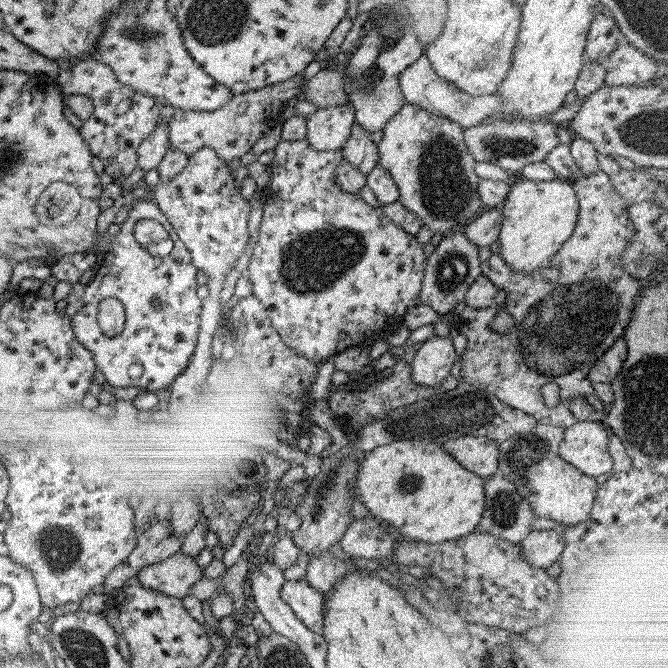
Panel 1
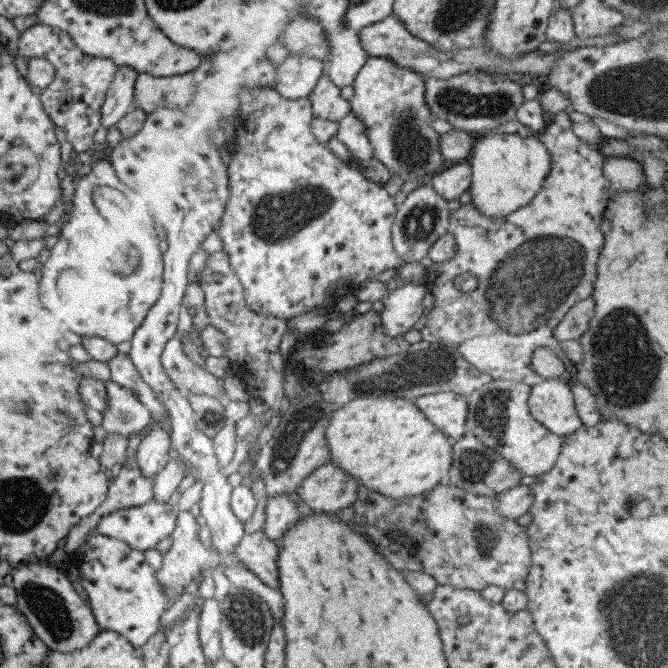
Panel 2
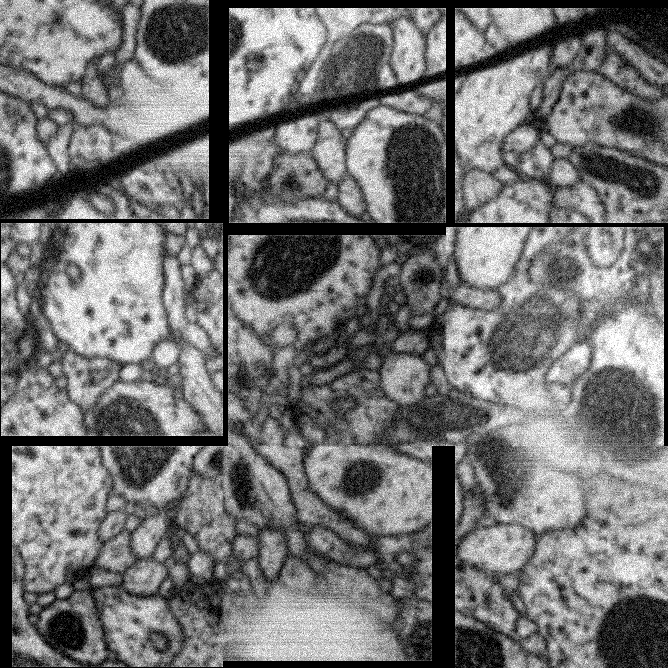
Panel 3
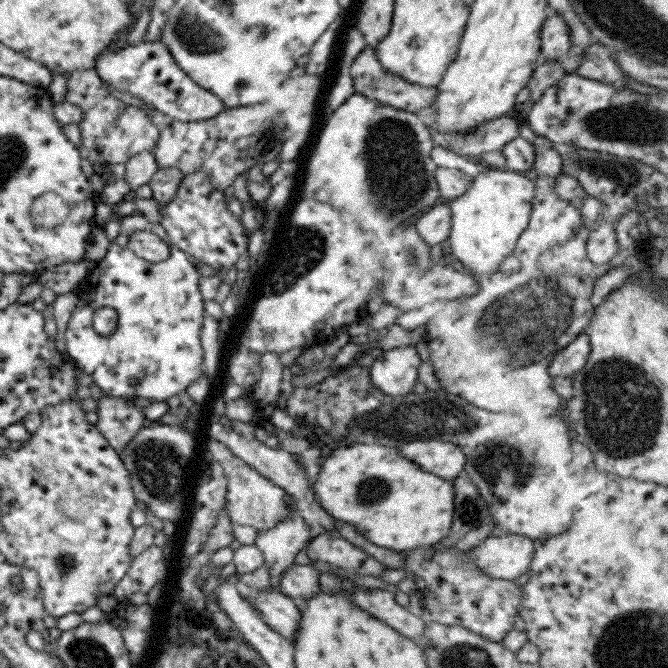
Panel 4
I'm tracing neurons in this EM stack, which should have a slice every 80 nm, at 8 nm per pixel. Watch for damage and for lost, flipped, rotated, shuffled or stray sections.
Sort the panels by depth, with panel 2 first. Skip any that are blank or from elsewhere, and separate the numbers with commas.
2, 1, 4, 3

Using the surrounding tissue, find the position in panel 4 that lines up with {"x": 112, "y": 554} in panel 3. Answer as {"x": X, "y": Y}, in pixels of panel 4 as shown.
{"x": 135, "y": 577}

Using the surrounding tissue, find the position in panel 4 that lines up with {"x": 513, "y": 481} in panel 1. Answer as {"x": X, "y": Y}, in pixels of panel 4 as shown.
{"x": 488, "y": 486}

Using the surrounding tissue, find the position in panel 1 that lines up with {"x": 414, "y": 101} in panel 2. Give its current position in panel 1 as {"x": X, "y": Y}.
{"x": 449, "y": 144}

